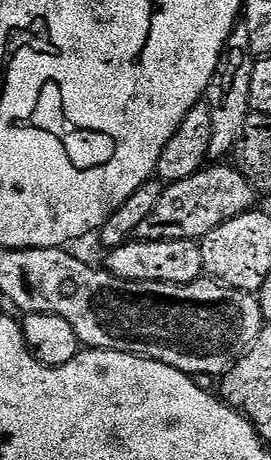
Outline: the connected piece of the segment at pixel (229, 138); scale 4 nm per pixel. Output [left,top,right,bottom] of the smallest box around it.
[204,29,255,160]

